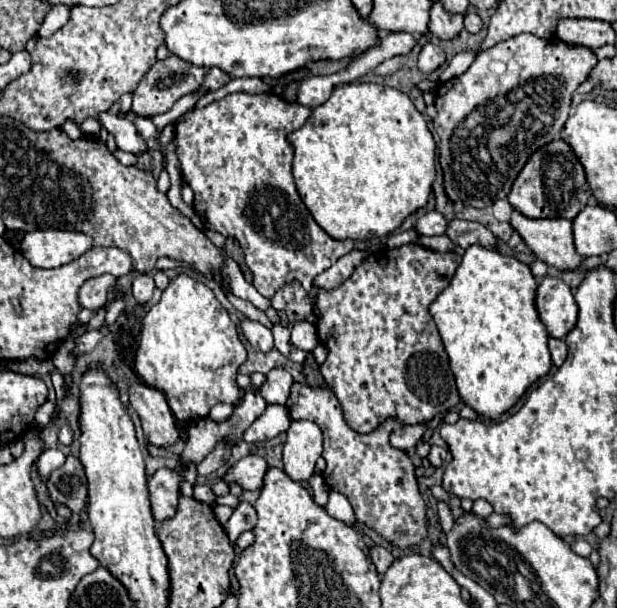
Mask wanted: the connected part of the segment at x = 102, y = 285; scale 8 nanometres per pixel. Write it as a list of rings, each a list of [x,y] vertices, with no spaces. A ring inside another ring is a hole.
[[[110,274],[98,276],[98,278],[90,278],[82,284],[80,292],[78,292],[78,302],[82,308],[96,312],[98,308],[102,308],[106,304],[106,292],[116,284],[116,278]]]

